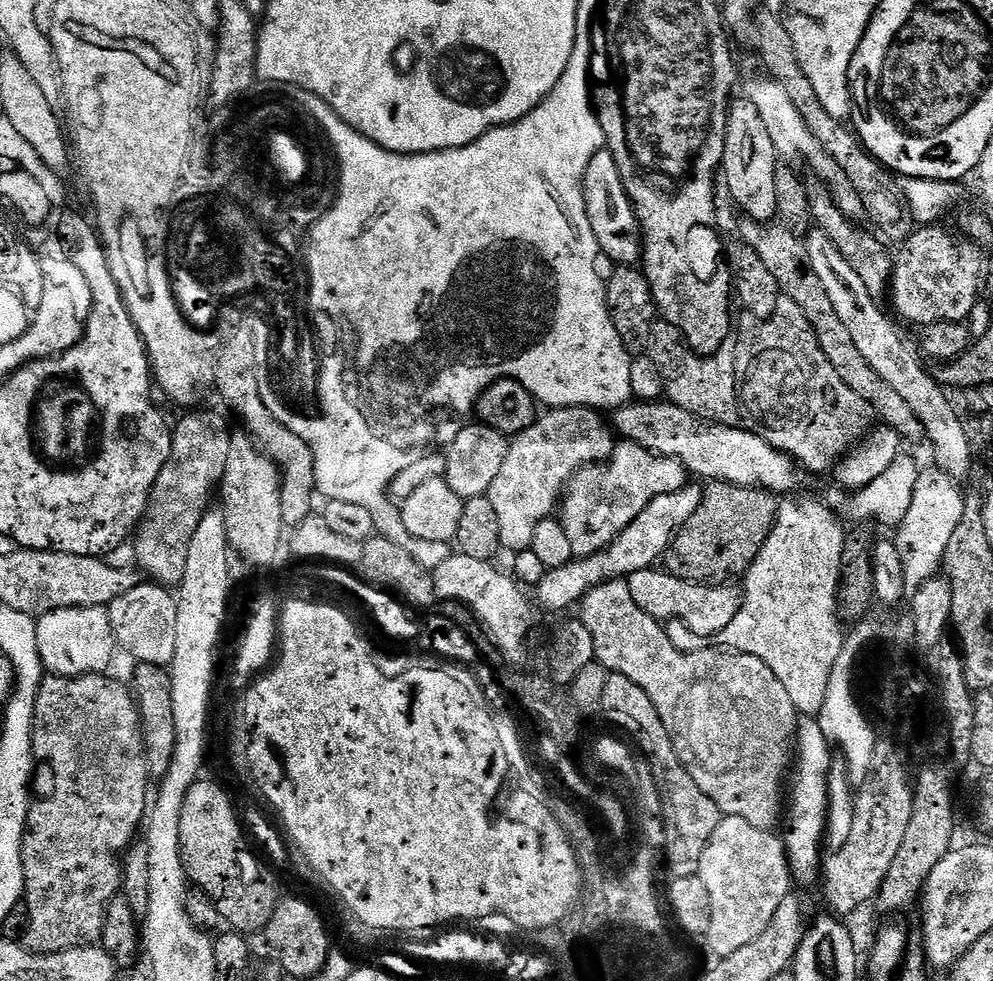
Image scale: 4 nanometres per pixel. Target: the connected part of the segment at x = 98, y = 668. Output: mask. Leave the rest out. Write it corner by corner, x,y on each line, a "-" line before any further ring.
66,608
54,610
41,615
36,621
38,648
41,651
41,661
49,673
60,677
75,677
103,673
111,662
112,655
118,652
115,634
112,632
109,613
101,608

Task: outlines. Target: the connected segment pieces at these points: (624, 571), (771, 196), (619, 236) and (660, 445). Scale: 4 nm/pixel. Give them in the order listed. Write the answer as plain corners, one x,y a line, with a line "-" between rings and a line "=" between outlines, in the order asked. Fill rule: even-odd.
689,486
678,490
674,494
662,494
618,534
618,538
608,547
603,548
600,553
583,558
569,559
569,564
560,564
557,568
549,567
545,571
542,582
535,585
534,592
540,599
540,604
544,608
549,608
552,612
560,612
563,608
579,605
584,596
592,588
608,580
623,580
627,577
638,574
638,570
656,568
665,559
666,553
672,547
672,541
679,536
686,522
694,518
694,512
704,501
704,492
-
560,588
564,588
564,596
560,596
=
747,98
733,99
728,110
728,133
724,139
722,180
728,183
726,192
733,196
733,204
752,222
768,222
777,215
775,200
775,170
778,153
758,106
=
607,148
600,149
587,166
584,175
584,198
587,202
588,221
594,229
603,257
610,258
614,264
620,266
637,265
643,255
637,211
625,192
613,154
=
629,402
615,409
610,420
625,441
682,461
693,477
701,476
704,482
741,484
777,494
792,494
796,488
797,461
773,448
755,431
743,432
740,426
728,427
700,420
669,402

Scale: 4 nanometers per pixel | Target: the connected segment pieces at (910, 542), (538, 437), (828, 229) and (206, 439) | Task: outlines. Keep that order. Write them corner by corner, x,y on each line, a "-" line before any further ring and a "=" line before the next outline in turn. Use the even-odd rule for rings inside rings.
929,466
926,470
924,468
916,477
912,496
906,501
904,517
900,519
894,535
909,589
919,588
920,584
926,583
941,571
946,546
950,546
950,538
954,530
958,530
958,522
962,522
966,496
960,493
960,488
957,481
935,466
=
587,406
578,408
554,408
545,411
543,415
544,424
539,424
540,428
536,428
532,424
530,426
532,432
525,430
528,436
522,436
524,440
521,440
517,436
507,445
502,470
498,470
494,482
489,486
486,493
490,502
494,504
495,513
498,514
501,540
508,540
508,544
512,544
512,547
508,551
512,554
520,552
520,544
524,544
527,549
533,547
536,527
555,508
557,511
558,505
561,503
572,477
581,468
587,468
590,464
599,464
607,461
618,443
609,421
605,417
604,421
600,417
603,415
595,408
589,408
=
815,174
809,175
805,188
812,210
813,221
834,242
838,250
842,252
843,257
850,262
852,269
855,269
855,273
866,282
866,287
870,290
873,298
879,302
883,301
890,288
890,273
893,266
890,256
884,253
883,246
866,229
859,228
856,225
859,223
843,212
839,204
836,203
829,185
821,180
819,176
=
198,408
188,413
172,435
170,458
162,468
149,496
149,507
136,532
137,567
153,581
168,588
183,580
192,534
211,505
210,496
221,483
230,452
232,428
218,412

